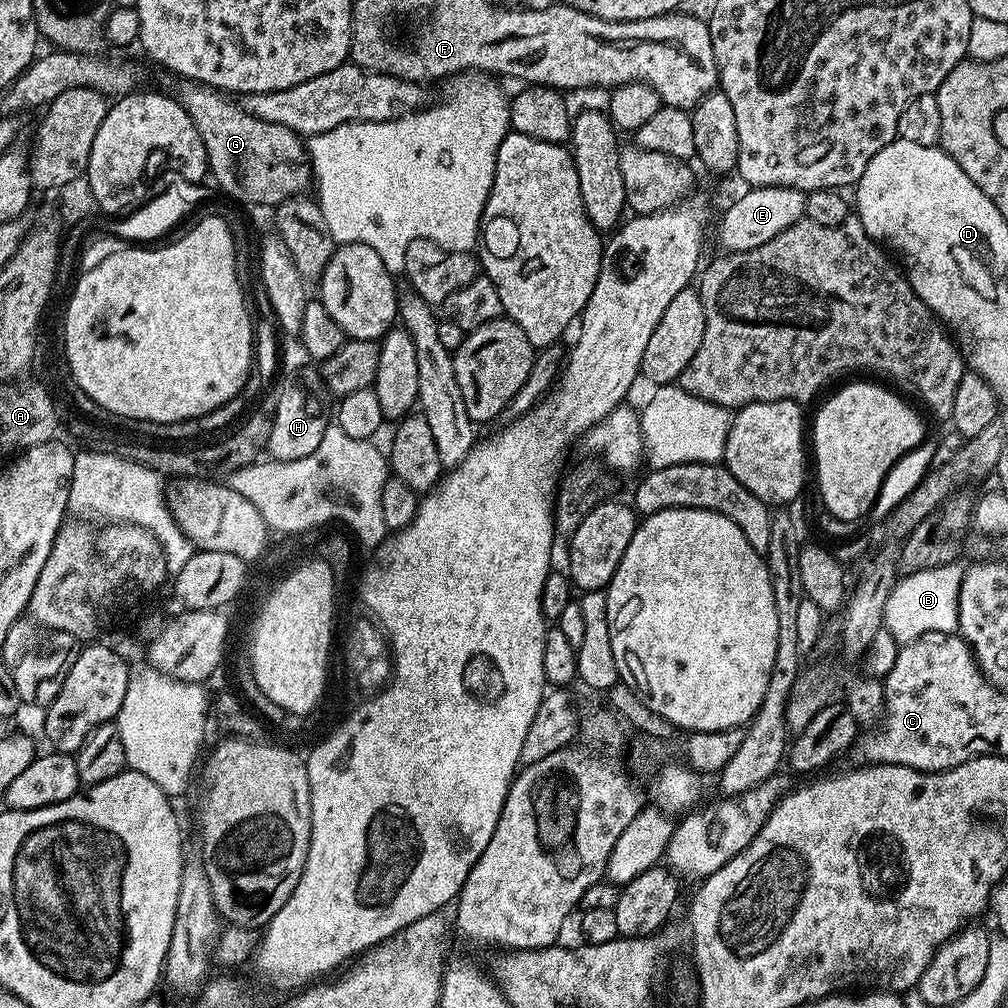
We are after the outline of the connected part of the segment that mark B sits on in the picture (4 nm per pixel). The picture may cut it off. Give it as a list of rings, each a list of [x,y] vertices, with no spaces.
[[[959,563],[938,566],[930,570],[918,570],[909,576],[900,576],[886,598],[884,628],[903,646],[927,632],[957,631],[958,590],[964,577],[964,568]]]

